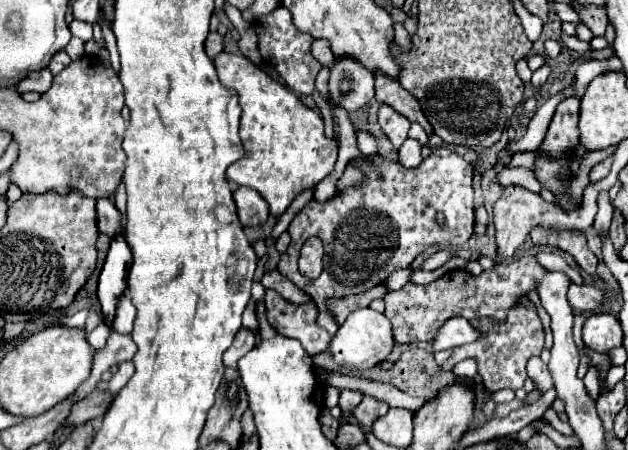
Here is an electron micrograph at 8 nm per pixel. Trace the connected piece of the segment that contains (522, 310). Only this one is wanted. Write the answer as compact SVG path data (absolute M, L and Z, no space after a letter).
M516 304L512 306L504 326L492 326L492 322L488 322L488 326L480 326L480 322L472 322L472 326L476 326L478 330L482 330L486 336L480 338L480 342L472 342L468 346L460 346L454 348L452 358L442 366L444 370L452 370L452 366L464 358L474 358L478 362L478 374L484 380L484 386L488 390L496 390L494 386L500 388L512 388L518 390L522 388L524 380L526 380L526 362L532 356L540 356L542 348L544 348L544 328L542 322L536 314L534 308L528 308L524 304Z

